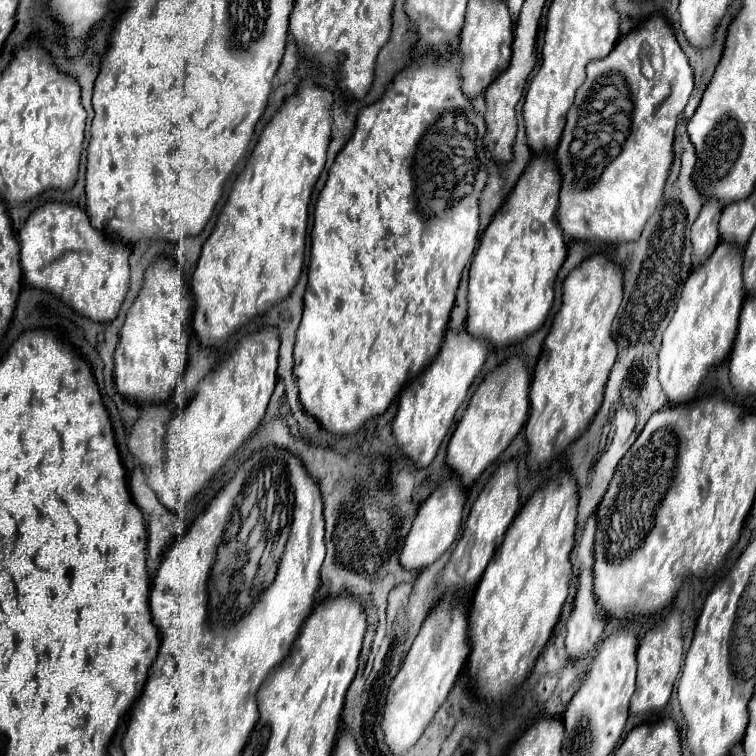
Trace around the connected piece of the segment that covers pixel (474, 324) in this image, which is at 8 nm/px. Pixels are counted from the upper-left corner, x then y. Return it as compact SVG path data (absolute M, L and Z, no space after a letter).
M535 154L483 232L469 270L467 332L471 336L505 346L523 340L543 326L553 306L557 272L567 256L565 236L555 216L559 188L561 174L553 156Z

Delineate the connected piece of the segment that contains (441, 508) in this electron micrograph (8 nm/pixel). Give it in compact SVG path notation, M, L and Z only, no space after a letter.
M451 478L443 482L419 508L413 528L409 530L403 550L401 550L401 566L405 570L423 570L425 566L433 564L457 538L461 518L463 518L463 506L465 506L465 492L459 484L459 478Z

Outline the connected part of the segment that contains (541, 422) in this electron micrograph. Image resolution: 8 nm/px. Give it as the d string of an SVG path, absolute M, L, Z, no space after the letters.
M603 254L583 260L563 282L559 314L545 338L531 382L531 414L525 424L529 444L529 468L539 470L561 454L587 430L603 402L603 388L615 364L617 344L611 338L611 322L623 298L621 268Z

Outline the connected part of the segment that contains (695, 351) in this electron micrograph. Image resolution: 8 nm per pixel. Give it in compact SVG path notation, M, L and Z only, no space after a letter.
M719 242L713 256L691 270L675 314L663 334L659 350L659 382L671 404L689 402L711 366L717 366L731 352L737 318L745 300L743 290L743 256L741 248L729 242Z

